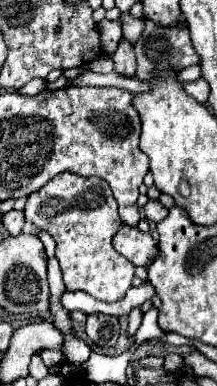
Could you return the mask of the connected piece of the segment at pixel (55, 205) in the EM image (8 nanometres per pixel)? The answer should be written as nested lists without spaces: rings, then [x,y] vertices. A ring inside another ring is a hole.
[[[59,173],[37,193],[29,195],[25,217],[55,239],[55,257],[61,265],[67,291],[85,291],[103,303],[117,303],[125,297],[135,275],[135,265],[113,249],[113,233],[117,233],[123,223],[107,181]]]

